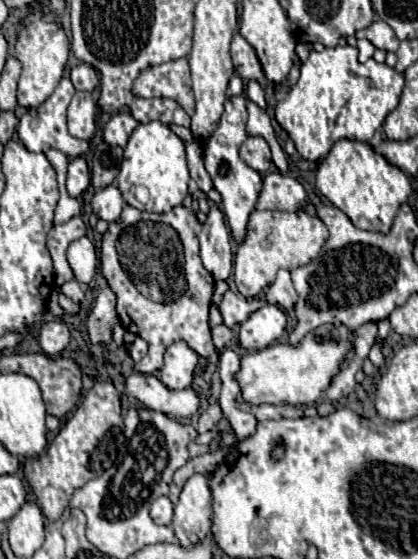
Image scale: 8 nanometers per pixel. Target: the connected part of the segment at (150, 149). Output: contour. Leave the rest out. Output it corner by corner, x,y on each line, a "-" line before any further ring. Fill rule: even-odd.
150,121
140,123
124,149
124,163
118,175
118,187
128,205
150,211
150,213
166,213
176,205
182,205
188,195
188,165
184,153
184,141
164,123

